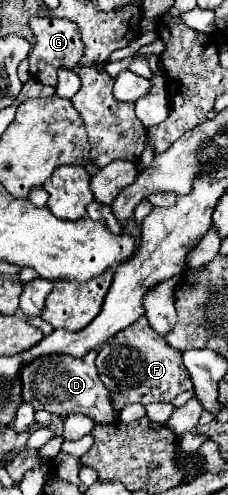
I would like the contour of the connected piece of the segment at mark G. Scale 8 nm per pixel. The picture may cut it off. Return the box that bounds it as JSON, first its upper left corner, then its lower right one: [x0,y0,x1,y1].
[28,18,84,86]

